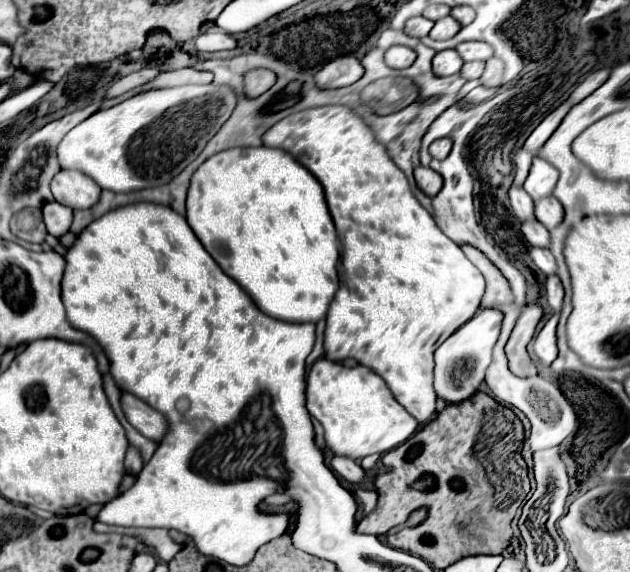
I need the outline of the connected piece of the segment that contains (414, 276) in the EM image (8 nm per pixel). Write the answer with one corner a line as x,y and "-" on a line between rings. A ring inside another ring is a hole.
317,107
317,109
307,109
307,111
301,111
301,113
289,115
287,119
281,119
279,123
275,123
263,135
263,145
265,147
279,147
279,149
289,151
295,159
299,159
299,163
303,167
307,167
317,177
317,181
325,189
325,199
327,199
327,205
329,205
329,213
333,217
333,223
337,227
337,235
341,239
341,281
343,283
341,283
341,289
333,297
333,301
329,305
329,311
327,311
325,355
329,353
331,361
341,361
341,359
351,357
355,361
359,361
361,365
369,367
371,371
375,371
377,375
383,377
383,381
387,383
387,387
391,389
391,393
393,393
393,397
397,399
399,405
403,405
421,425
427,423
435,415
435,399
437,399
435,391
433,391
433,353
449,335
453,335
463,323
467,323
475,315
475,311
479,309
481,297
485,293
485,279
483,279
481,271
463,255
461,247
455,245
439,229
435,219
423,209
423,205
411,193
407,177
403,175
403,171
399,171
399,167
395,167
395,163
387,155
387,149
381,143
375,141
373,131
351,109
347,109
347,107

